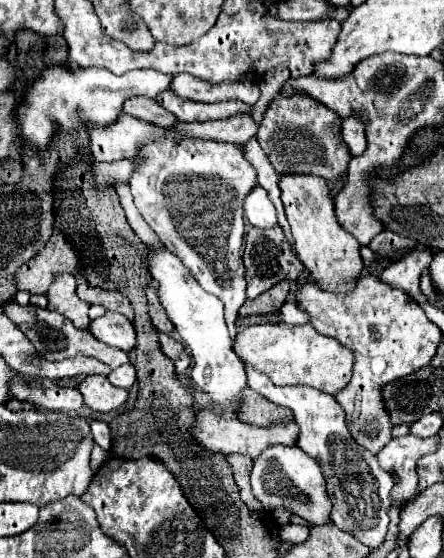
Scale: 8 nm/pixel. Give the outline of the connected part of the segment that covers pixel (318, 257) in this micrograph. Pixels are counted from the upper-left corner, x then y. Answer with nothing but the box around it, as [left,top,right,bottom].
[280,174,364,290]

